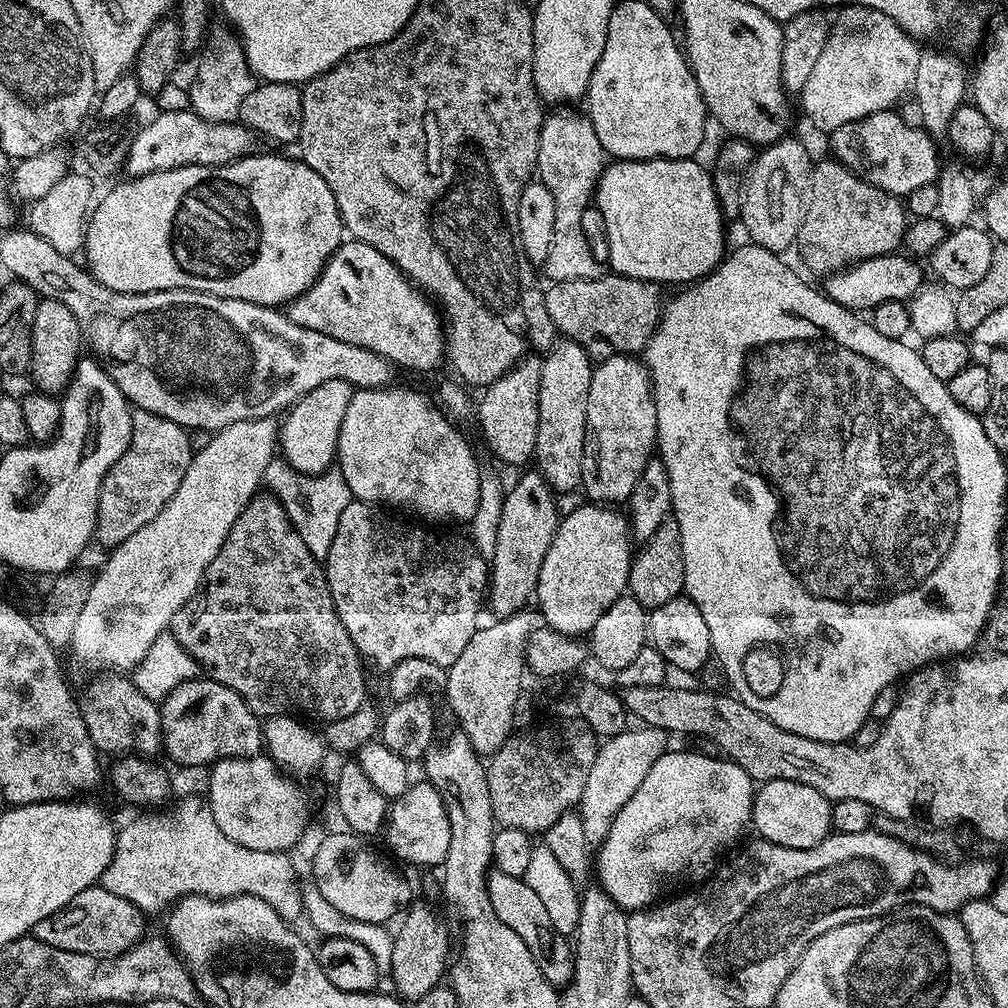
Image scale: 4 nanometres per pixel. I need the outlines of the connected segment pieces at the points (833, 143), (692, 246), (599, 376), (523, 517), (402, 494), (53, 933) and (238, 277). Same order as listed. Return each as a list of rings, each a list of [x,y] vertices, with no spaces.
[[[896,110],[872,113],[858,121],[847,122],[831,132],[829,146],[831,155],[838,163],[846,166],[858,178],[892,196],[906,198],[911,192],[918,190],[918,186],[936,184],[942,171],[942,163],[940,164],[940,152],[936,149],[937,141],[924,128],[907,124],[898,113]]]
[[[689,158],[687,160],[616,160],[605,167],[600,175],[600,181],[596,187],[594,197],[594,208],[600,211],[600,220],[604,223],[604,240],[608,243],[608,260],[612,263],[611,271],[618,276],[629,276],[635,280],[647,280],[649,284],[665,286],[664,284],[680,284],[676,286],[688,286],[705,276],[716,271],[720,261],[726,255],[724,248],[724,223],[726,217],[720,208],[720,199],[714,190],[711,171],[699,164],[699,159]]]
[[[632,354],[611,356],[599,361],[592,369],[590,394],[586,394],[586,438],[582,454],[582,492],[593,504],[620,506],[630,498],[630,490],[646,470],[646,462],[656,448],[658,414],[654,406],[652,379],[643,359]]]
[[[531,470],[511,489],[507,489],[501,520],[498,522],[497,546],[490,561],[490,579],[486,593],[487,607],[492,607],[492,616],[513,616],[533,599],[538,586],[538,574],[542,570],[542,558],[554,542],[562,515],[557,497],[544,483],[539,471]]]
[[[389,386],[387,388],[361,388],[359,390],[353,391],[352,397],[350,398],[350,406],[346,406],[346,418],[342,418],[342,426],[340,427],[340,433],[338,434],[338,442],[336,443],[336,460],[338,461],[338,471],[344,475],[344,481],[346,486],[350,486],[353,497],[355,499],[362,501],[364,504],[374,504],[377,506],[383,506],[388,510],[396,510],[392,508],[405,508],[408,512],[413,512],[416,516],[421,516],[424,520],[464,520],[464,522],[470,522],[475,516],[475,511],[478,510],[479,504],[479,492],[480,492],[480,482],[482,477],[482,470],[480,470],[479,464],[476,462],[475,456],[472,454],[471,448],[468,446],[467,442],[464,441],[464,436],[459,432],[457,425],[453,423],[451,419],[428,396],[423,396],[420,392],[415,392],[412,388],[396,388],[397,386]]]
[[[93,886],[74,894],[62,910],[47,916],[34,930],[36,939],[48,944],[58,952],[77,952],[83,956],[117,956],[135,948],[145,939],[145,913],[126,898],[110,894],[110,890]]]
[[[249,154],[241,158],[241,160],[235,160],[232,164],[223,164],[217,168],[211,168],[210,166],[182,166],[181,168],[175,168],[174,170],[162,170],[161,172],[155,172],[154,174],[146,174],[145,176],[137,176],[135,178],[125,179],[125,184],[120,184],[117,188],[112,188],[104,197],[99,197],[98,203],[91,209],[88,218],[88,231],[84,233],[84,243],[82,245],[82,256],[85,256],[86,267],[91,272],[94,279],[102,286],[106,286],[110,290],[115,292],[161,292],[162,290],[194,290],[195,292],[205,292],[211,296],[217,296],[218,298],[234,298],[235,300],[241,300],[242,302],[254,302],[260,304],[263,308],[275,308],[279,309],[281,306],[287,306],[292,301],[298,299],[303,292],[307,291],[311,287],[312,283],[320,277],[320,272],[324,268],[324,264],[331,258],[331,256],[340,249],[342,241],[345,239],[346,233],[344,230],[344,223],[340,218],[340,211],[338,206],[334,202],[334,194],[330,190],[327,182],[320,177],[314,170],[310,170],[306,166],[303,160],[299,158],[293,158],[291,160],[288,156],[256,156],[257,154]]]

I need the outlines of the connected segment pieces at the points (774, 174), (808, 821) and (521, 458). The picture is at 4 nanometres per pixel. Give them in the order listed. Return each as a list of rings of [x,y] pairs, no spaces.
[[[795,138],[769,144],[757,155],[746,177],[738,217],[755,247],[765,248],[773,254],[784,254],[787,248],[791,249],[795,245],[804,217],[806,189],[812,176],[812,166],[813,162]]]
[[[765,780],[752,798],[752,823],[755,835],[787,848],[813,848],[833,831],[832,804],[818,790],[802,782]]]
[[[524,358],[510,371],[505,372],[502,378],[498,378],[493,384],[483,389],[484,396],[478,400],[478,416],[480,412],[480,432],[488,443],[488,448],[504,464],[524,464],[536,455],[536,443],[538,442],[538,392],[540,390],[540,366],[541,361],[536,358]]]

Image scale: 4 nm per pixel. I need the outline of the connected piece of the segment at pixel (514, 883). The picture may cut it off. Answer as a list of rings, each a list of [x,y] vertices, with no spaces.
[[[499,870],[489,871],[488,893],[494,906],[494,914],[526,942],[530,954],[534,954],[534,962],[538,962],[538,970],[546,974],[546,978],[557,986],[573,983],[573,945],[565,937],[552,928],[550,914],[546,914],[546,905],[538,899],[538,894],[530,890],[530,886],[521,877],[506,874]]]

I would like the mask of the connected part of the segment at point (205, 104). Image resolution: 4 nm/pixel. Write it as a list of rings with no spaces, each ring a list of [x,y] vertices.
[[[231,31],[220,32],[212,40],[212,53],[200,64],[196,72],[196,85],[188,88],[191,111],[211,124],[231,124],[239,117],[242,102],[258,83],[248,68],[243,43]]]

